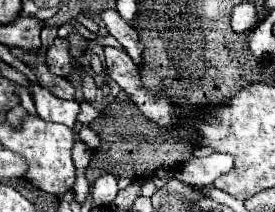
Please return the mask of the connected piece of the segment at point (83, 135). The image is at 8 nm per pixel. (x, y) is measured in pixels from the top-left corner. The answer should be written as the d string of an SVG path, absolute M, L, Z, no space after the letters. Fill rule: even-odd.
M83 127L81 131L79 131L79 139L89 147L89 149L95 149L95 147L99 147L99 143L101 143L101 139L99 139L99 135L95 133L95 131L91 131L89 127Z

